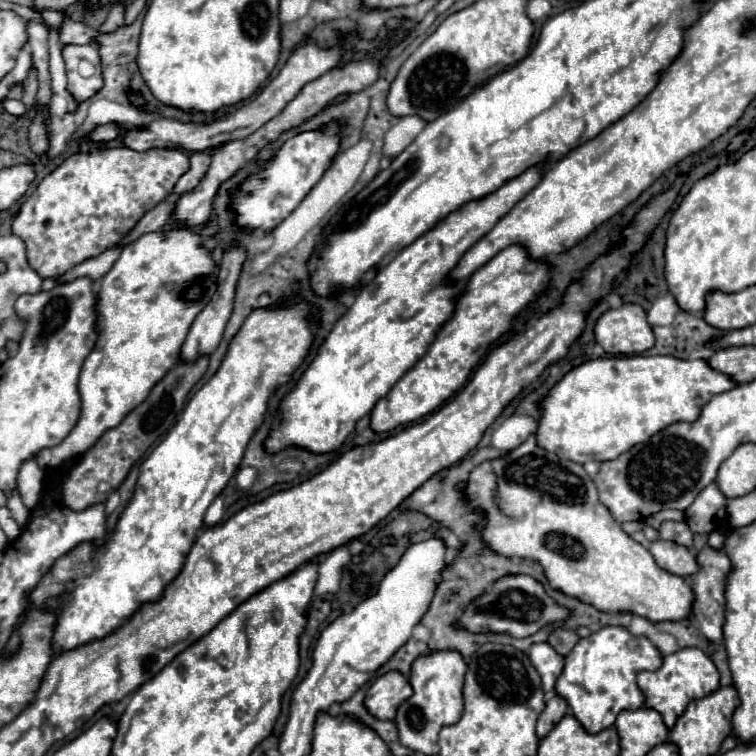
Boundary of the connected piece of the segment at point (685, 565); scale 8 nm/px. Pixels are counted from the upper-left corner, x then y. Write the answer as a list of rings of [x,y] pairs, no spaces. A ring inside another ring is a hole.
[[[655,540],[649,546],[649,552],[653,554],[655,562],[661,568],[665,568],[667,572],[677,574],[677,576],[691,576],[699,568],[697,556],[681,544],[673,544],[667,540]]]

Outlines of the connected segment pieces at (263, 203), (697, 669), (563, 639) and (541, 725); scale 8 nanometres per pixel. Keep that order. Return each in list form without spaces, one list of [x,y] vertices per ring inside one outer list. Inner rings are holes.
[[[329,126],[325,132],[303,132],[285,142],[283,148],[277,152],[277,156],[263,164],[259,174],[247,178],[243,188],[245,192],[243,190],[239,192],[241,198],[237,206],[237,224],[243,228],[261,228],[265,232],[273,230],[297,208],[297,204],[319,182],[337,150],[339,150],[337,126]]]
[[[683,648],[663,658],[663,666],[653,672],[639,672],[637,684],[645,694],[645,706],[657,710],[663,716],[667,728],[673,728],[681,712],[695,698],[703,698],[719,688],[719,670],[701,648]]]
[[[555,628],[549,638],[547,638],[547,644],[551,644],[555,648],[555,652],[559,652],[561,656],[567,656],[571,652],[571,648],[577,644],[579,636],[573,632],[573,630],[567,630],[567,628]]]
[[[553,694],[547,704],[545,704],[545,710],[541,712],[539,720],[537,720],[537,736],[543,738],[565,714],[569,712],[569,706],[567,706],[567,700],[559,694]]]

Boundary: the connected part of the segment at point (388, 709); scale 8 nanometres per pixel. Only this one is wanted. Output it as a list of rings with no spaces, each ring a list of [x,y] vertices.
[[[389,670],[371,684],[365,696],[365,706],[379,720],[393,720],[397,708],[409,700],[411,694],[413,688],[409,678],[399,670]]]

